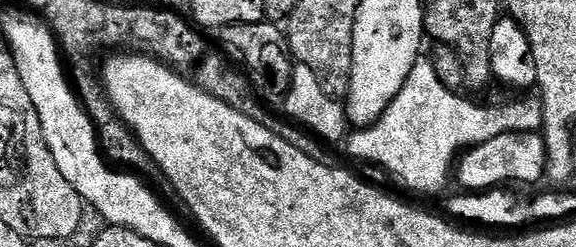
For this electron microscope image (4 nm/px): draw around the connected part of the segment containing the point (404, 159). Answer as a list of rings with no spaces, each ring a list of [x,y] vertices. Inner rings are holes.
[[[422,58],[415,62],[411,74],[407,74],[407,82],[403,82],[403,90],[387,106],[380,120],[370,124],[368,128],[350,131],[347,136],[349,152],[357,160],[366,160],[369,164],[378,164],[386,168],[393,176],[398,176],[413,192],[422,192],[425,196],[433,196],[451,184],[451,173],[459,157],[466,150],[477,144],[491,142],[491,138],[499,138],[499,134],[508,132],[540,133],[543,108],[540,99],[525,100],[522,104],[505,104],[502,108],[484,108],[481,104],[472,104],[464,100],[464,95],[447,90],[443,82],[439,82],[439,74],[435,74],[432,59]]]

